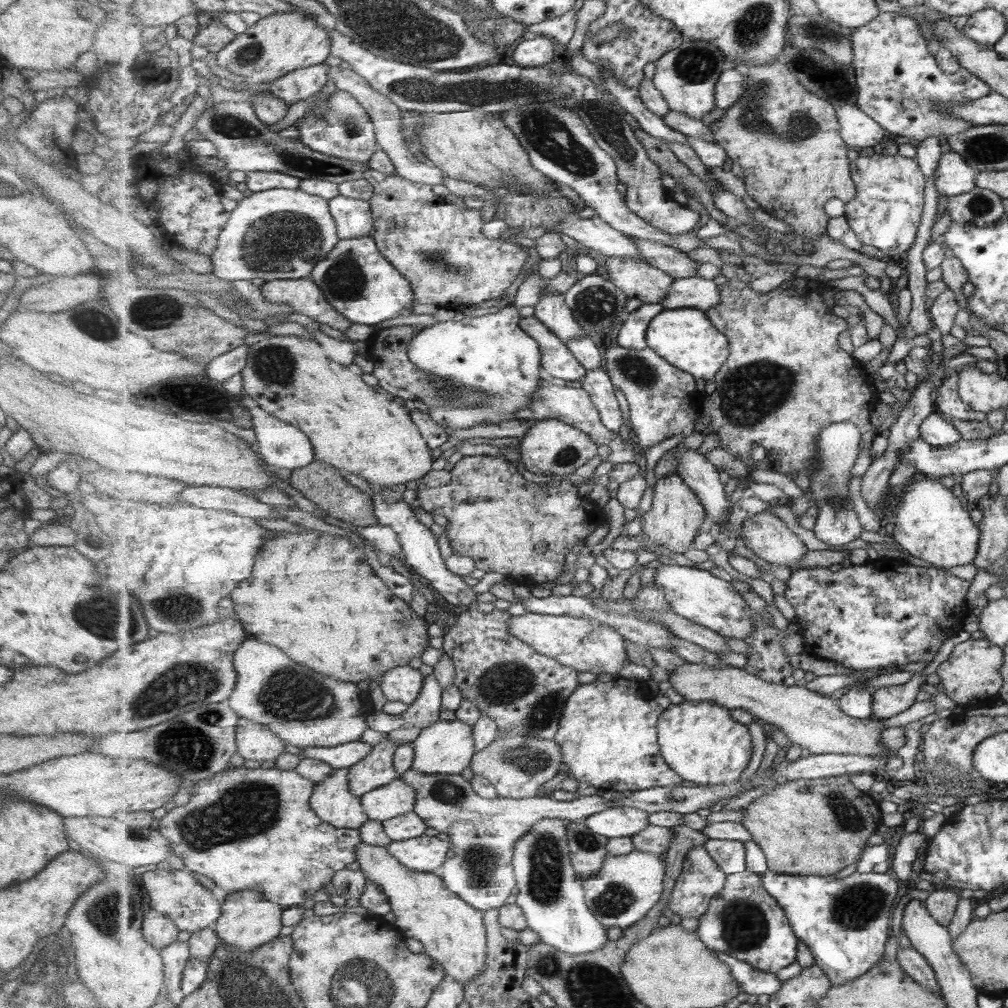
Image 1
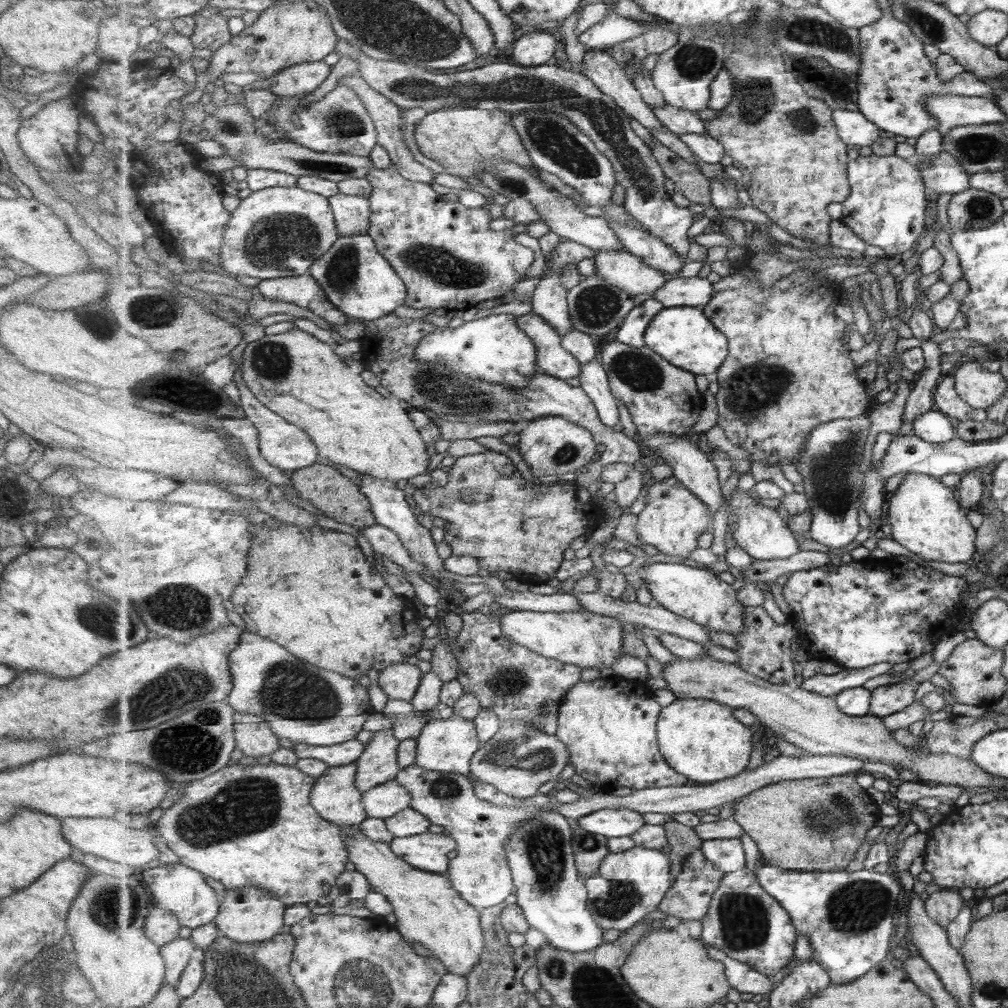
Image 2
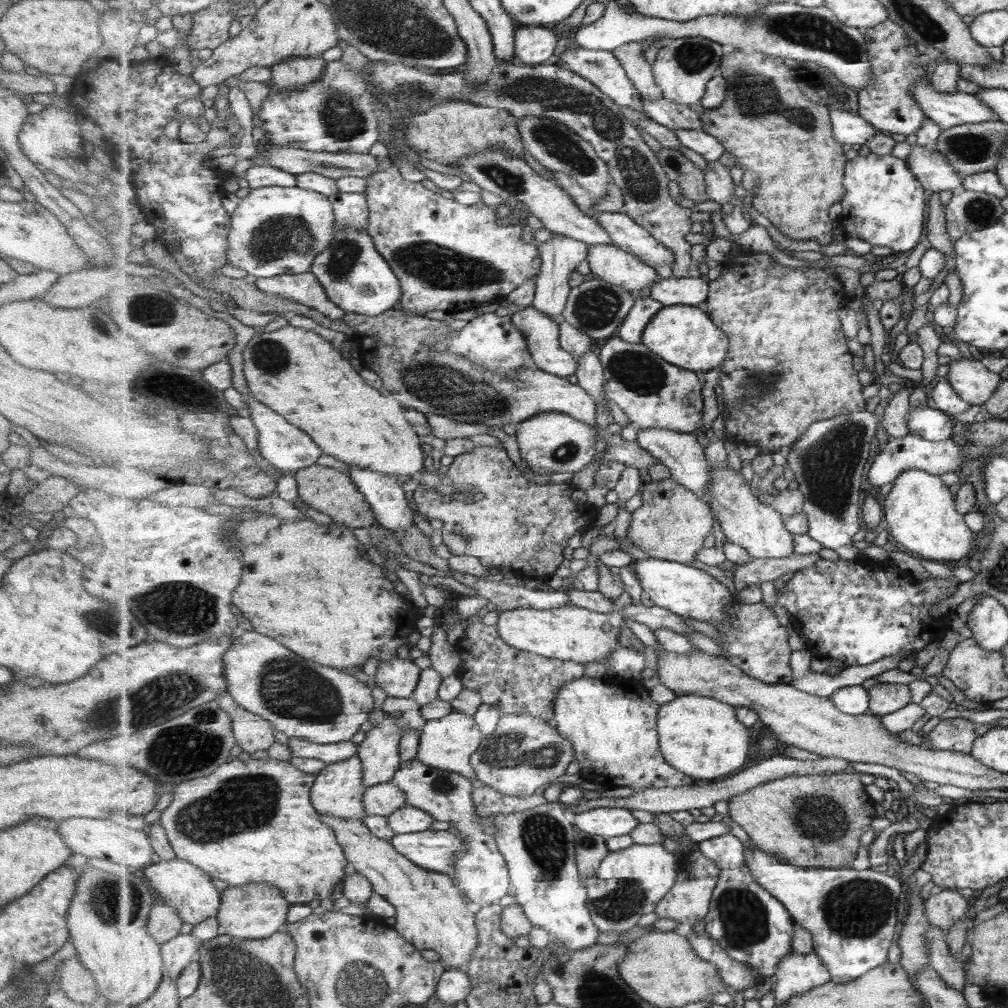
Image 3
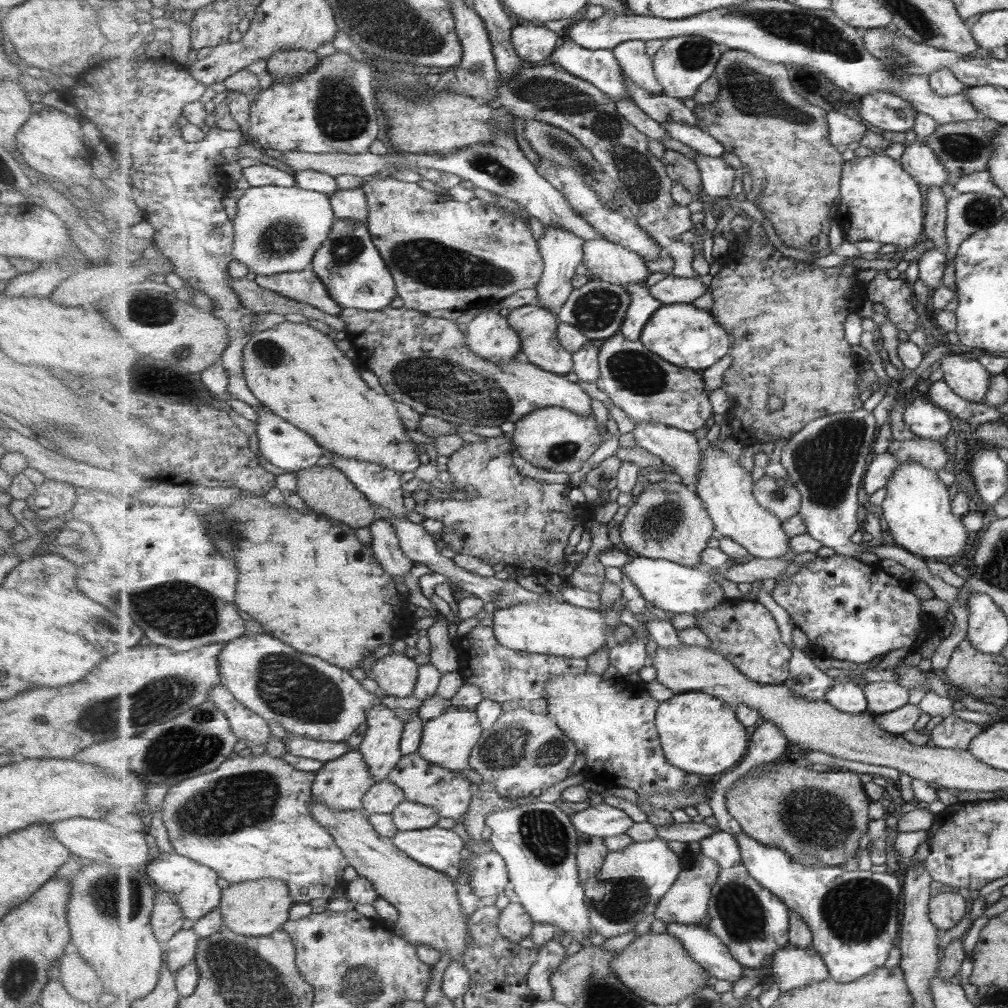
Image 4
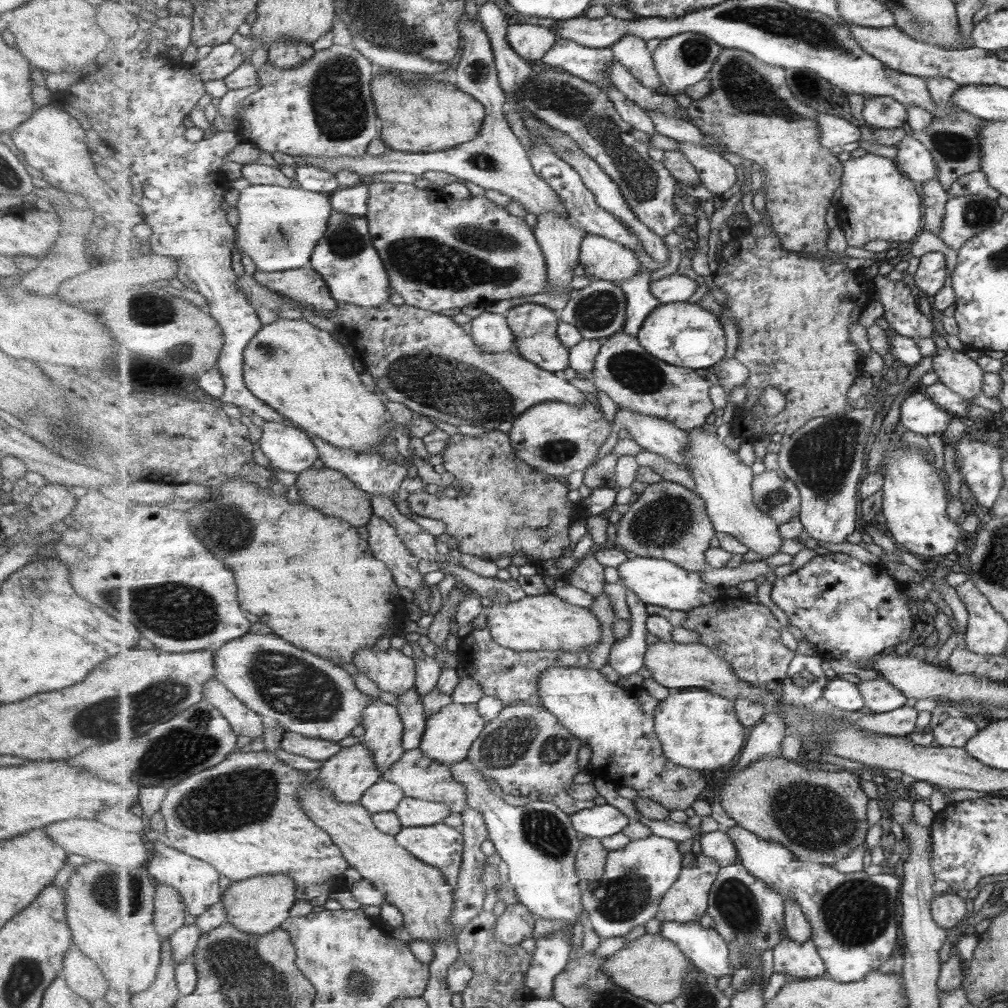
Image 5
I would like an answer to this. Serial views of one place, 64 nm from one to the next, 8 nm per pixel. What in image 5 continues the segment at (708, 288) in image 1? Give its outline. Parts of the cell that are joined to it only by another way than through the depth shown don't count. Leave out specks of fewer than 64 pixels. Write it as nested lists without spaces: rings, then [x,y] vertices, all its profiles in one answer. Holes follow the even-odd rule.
[[[676,272],[653,280],[650,290],[662,304],[687,302],[699,290],[699,283],[694,278]]]

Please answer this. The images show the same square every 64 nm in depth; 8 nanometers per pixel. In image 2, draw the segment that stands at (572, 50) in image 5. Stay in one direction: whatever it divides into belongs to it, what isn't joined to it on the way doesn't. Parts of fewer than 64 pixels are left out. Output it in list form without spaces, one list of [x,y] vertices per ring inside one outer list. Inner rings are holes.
[[[589,49],[583,60],[583,74],[604,93],[612,96],[616,104],[631,118],[636,119],[653,134],[653,130],[664,130],[664,125],[648,107],[634,82],[627,77],[625,68],[604,50]]]

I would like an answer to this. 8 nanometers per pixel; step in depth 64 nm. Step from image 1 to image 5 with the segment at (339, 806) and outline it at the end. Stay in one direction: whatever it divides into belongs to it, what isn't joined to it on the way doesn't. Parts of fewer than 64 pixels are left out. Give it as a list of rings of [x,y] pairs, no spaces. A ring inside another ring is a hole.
[[[359,742],[341,749],[319,769],[321,788],[333,792],[345,804],[359,804],[365,792],[384,775],[367,744]]]

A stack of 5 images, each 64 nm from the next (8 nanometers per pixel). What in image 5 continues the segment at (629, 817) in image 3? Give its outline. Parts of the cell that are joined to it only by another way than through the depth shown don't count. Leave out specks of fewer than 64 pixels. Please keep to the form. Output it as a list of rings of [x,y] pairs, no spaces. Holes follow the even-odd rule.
[[[611,804],[595,805],[572,815],[572,825],[581,837],[603,839],[624,833],[631,819]]]

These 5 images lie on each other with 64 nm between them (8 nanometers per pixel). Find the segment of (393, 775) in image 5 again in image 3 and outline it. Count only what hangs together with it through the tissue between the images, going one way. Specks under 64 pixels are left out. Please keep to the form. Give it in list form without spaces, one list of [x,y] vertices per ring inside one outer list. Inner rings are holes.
[[[413,758],[409,762],[402,762],[401,768],[393,776],[393,781],[407,793],[408,804],[429,812],[435,820],[449,822],[453,828],[456,828],[465,837],[463,841],[465,841],[465,850],[467,851],[465,851],[464,856],[457,859],[457,871],[455,871],[455,876],[453,877],[457,880],[458,887],[464,892],[463,895],[471,898],[476,908],[498,903],[501,898],[505,898],[510,891],[513,891],[509,867],[503,853],[499,851],[498,840],[496,840],[495,836],[497,828],[494,828],[495,823],[493,822],[495,822],[495,816],[500,814],[493,813],[493,815],[487,815],[487,817],[479,815],[477,805],[475,805],[473,800],[474,788],[471,779],[458,772],[427,766],[419,758]]]

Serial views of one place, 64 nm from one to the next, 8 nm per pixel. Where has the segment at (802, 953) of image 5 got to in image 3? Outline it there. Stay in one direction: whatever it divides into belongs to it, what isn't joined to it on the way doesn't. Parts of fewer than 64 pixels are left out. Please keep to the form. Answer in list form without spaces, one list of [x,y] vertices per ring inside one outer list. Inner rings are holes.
[[[793,950],[781,960],[773,979],[775,1005],[783,1006],[795,996],[827,984],[832,980],[832,973],[814,952],[801,954]]]

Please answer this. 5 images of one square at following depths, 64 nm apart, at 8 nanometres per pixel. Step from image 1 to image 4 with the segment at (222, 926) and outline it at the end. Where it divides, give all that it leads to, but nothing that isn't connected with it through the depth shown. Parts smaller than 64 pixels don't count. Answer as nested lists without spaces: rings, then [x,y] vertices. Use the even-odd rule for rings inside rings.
[[[265,878],[239,884],[229,884],[222,890],[221,914],[225,926],[243,936],[269,936],[281,930],[290,920],[290,912],[295,900],[285,880]]]

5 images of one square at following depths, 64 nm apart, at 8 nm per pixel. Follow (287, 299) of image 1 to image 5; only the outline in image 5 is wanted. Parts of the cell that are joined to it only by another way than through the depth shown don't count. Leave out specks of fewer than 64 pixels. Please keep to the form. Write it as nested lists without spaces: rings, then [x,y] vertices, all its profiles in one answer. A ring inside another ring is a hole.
[[[312,266],[285,272],[263,272],[257,269],[253,276],[259,284],[311,308],[336,311],[339,306],[325,278]]]

